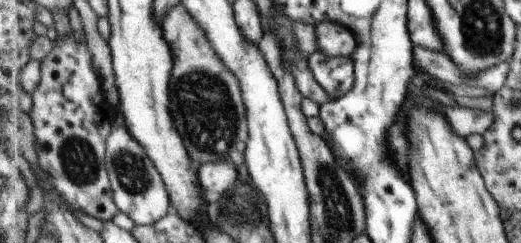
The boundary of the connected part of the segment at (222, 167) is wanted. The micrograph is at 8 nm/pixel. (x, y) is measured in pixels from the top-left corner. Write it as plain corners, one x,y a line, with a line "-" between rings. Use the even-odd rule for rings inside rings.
210,162
200,168
200,182
206,192
224,194
238,180
238,170
230,162

